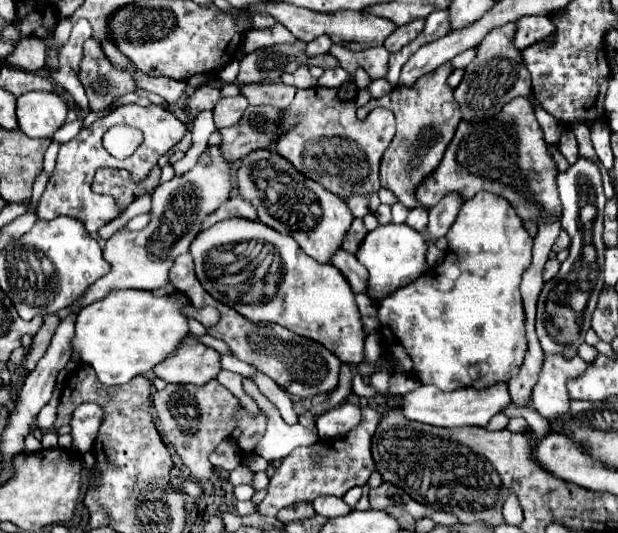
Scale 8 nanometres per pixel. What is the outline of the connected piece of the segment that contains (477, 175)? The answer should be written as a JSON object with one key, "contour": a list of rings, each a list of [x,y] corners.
{"contour":[[[515,97],[497,117],[485,123],[459,123],[441,165],[415,189],[415,199],[419,207],[431,209],[447,193],[459,193],[467,201],[465,193],[491,191],[505,197],[521,219],[555,221],[561,217],[555,177],[557,167],[547,151],[531,103],[527,97]]]}

